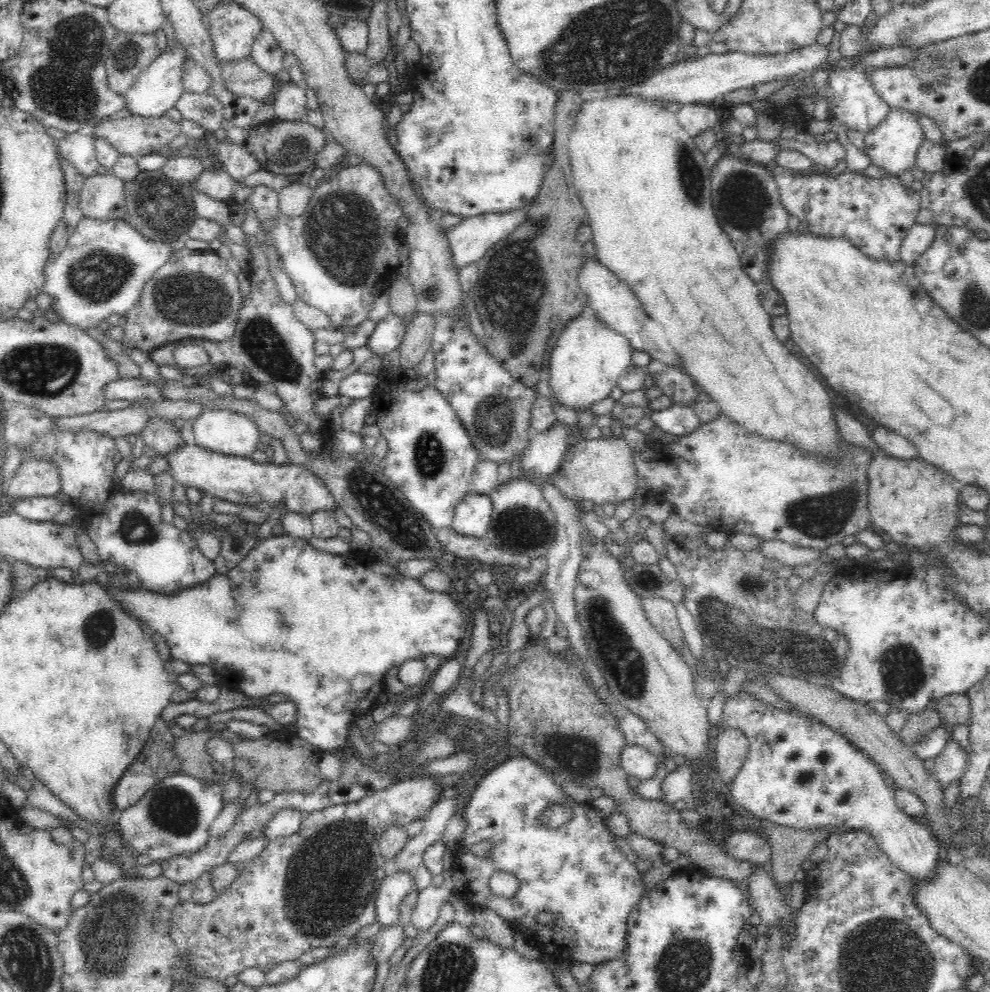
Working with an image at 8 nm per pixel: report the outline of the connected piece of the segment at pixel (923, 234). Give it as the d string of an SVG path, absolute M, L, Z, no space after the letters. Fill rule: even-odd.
M913 224L902 241L899 255L902 262L914 268L918 257L926 252L935 239L935 225Z

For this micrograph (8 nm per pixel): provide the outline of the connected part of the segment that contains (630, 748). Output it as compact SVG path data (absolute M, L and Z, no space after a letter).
M626 745L621 754L621 766L627 777L635 777L640 782L652 780L658 772L658 758L638 745Z

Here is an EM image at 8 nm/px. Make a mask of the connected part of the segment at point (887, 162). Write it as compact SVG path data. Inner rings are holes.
M891 108L886 118L874 131L865 135L865 154L870 157L871 164L899 176L908 168L915 167L918 149L925 139L925 132L914 112L905 108Z

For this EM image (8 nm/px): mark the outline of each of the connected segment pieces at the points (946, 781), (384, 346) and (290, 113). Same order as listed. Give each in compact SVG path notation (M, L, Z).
M947 740L945 748L936 758L933 771L942 789L946 789L950 783L961 779L967 771L968 754L962 750L954 740Z
M392 313L384 320L377 322L376 328L367 342L367 346L374 354L382 357L401 346L407 332L402 319Z
M285 82L280 86L278 92L270 99L273 103L275 116L282 120L306 119L308 108L306 103L305 88L296 86L292 82Z

